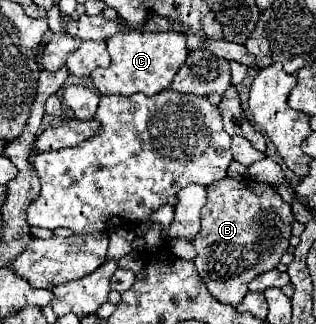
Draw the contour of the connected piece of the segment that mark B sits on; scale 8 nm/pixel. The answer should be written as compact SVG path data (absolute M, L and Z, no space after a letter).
M223 178L207 186L207 204L201 208L201 232L193 240L193 246L199 252L195 258L195 266L199 276L207 284L207 290L223 304L237 306L247 294L247 284L255 276L273 270L281 262L281 256L287 252L293 212L277 212L281 206L285 204L271 184L259 184L251 178Z

